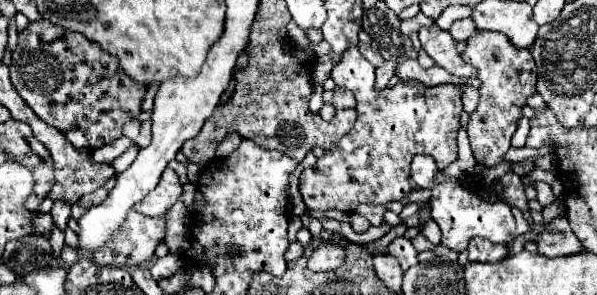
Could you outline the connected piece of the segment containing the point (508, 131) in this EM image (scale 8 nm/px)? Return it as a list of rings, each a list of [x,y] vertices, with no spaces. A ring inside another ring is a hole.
[[[475,32],[467,40],[467,48],[463,50],[463,60],[477,68],[475,78],[481,82],[479,86],[479,106],[469,116],[467,134],[471,142],[473,156],[479,164],[493,168],[505,160],[507,150],[511,148],[511,136],[515,134],[517,120],[521,118],[519,110],[525,106],[525,100],[535,94],[535,60],[529,50],[515,48],[507,36],[499,32]]]

